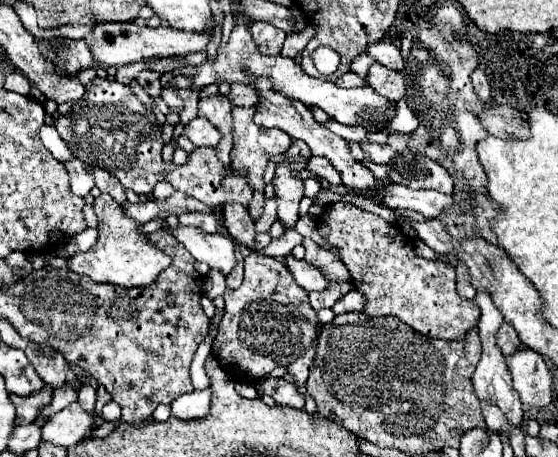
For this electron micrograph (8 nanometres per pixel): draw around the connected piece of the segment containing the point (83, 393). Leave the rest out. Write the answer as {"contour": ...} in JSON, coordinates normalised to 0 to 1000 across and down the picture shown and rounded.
{"contour":[[[149,845],[142,853],[142,880],[149,884],[149,893],[159,902],[159,906],[170,906],[170,849],[163,845]]]}

